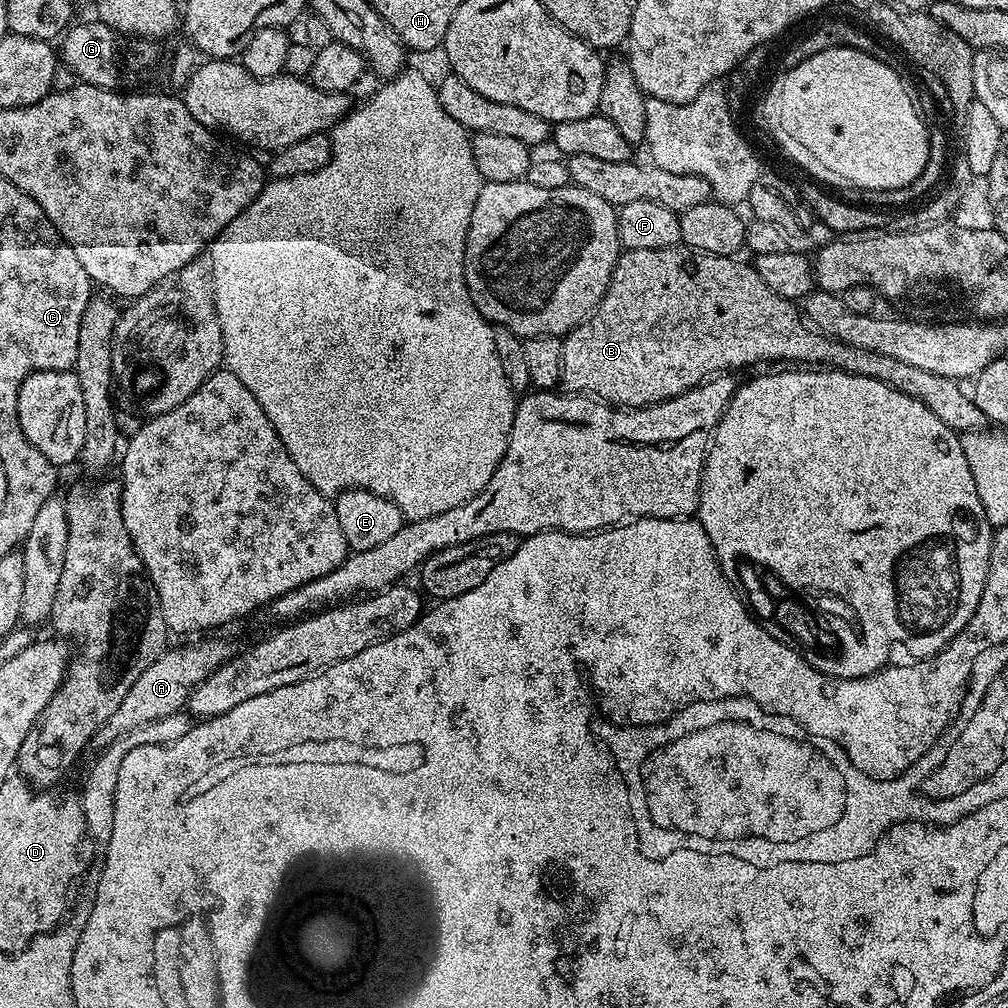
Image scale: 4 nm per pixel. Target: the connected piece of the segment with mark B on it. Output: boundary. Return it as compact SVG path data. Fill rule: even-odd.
M677 246L674 248L663 248L662 250L624 250L621 251L618 262L612 271L612 277L608 283L606 294L600 300L600 305L593 311L588 319L581 322L576 328L573 328L567 336L563 337L562 343L562 370L560 378L563 387L572 394L591 394L613 406L623 406L626 408L647 408L649 404L660 404L663 400L672 400L678 394L682 394L691 388L697 388L706 380L712 379L713 376L731 373L732 368L748 368L751 364L756 364L759 360L797 360L800 366L827 366L832 370L843 370L852 372L856 376L869 376L875 380L888 384L894 390L922 402L946 426L950 426L956 433L975 432L985 427L986 421L982 410L973 402L971 395L964 392L957 381L950 378L942 378L942 374L930 374L930 370L918 370L918 366L910 366L907 362L898 362L898 358L887 357L886 354L871 352L862 348L855 348L849 344L843 344L842 341L830 336L825 336L816 331L807 319L802 315L801 309L793 301L787 300L784 296L774 294L762 278L758 278L755 267L751 263L743 264L740 258L731 256L715 256L705 252L695 252L693 248Z

